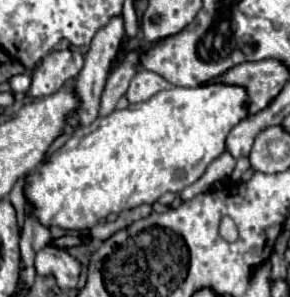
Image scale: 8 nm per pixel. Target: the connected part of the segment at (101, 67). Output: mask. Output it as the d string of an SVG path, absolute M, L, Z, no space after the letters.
M119 16L119 18L111 18L109 24L103 26L103 28L95 34L95 38L93 38L93 42L91 42L91 48L89 48L91 52L87 52L87 56L85 56L85 66L83 66L83 70L79 72L79 76L75 78L75 88L73 88L73 92L75 92L75 96L77 96L77 102L79 102L79 106L77 106L77 110L75 110L75 114L79 116L79 126L87 126L87 124L91 124L91 122L97 118L99 98L101 98L101 92L103 92L103 88L105 88L105 80L107 80L107 76L109 76L109 66L111 66L111 60L113 60L115 54L117 54L117 48L119 48L119 44L121 44L123 36L125 36L123 18Z

